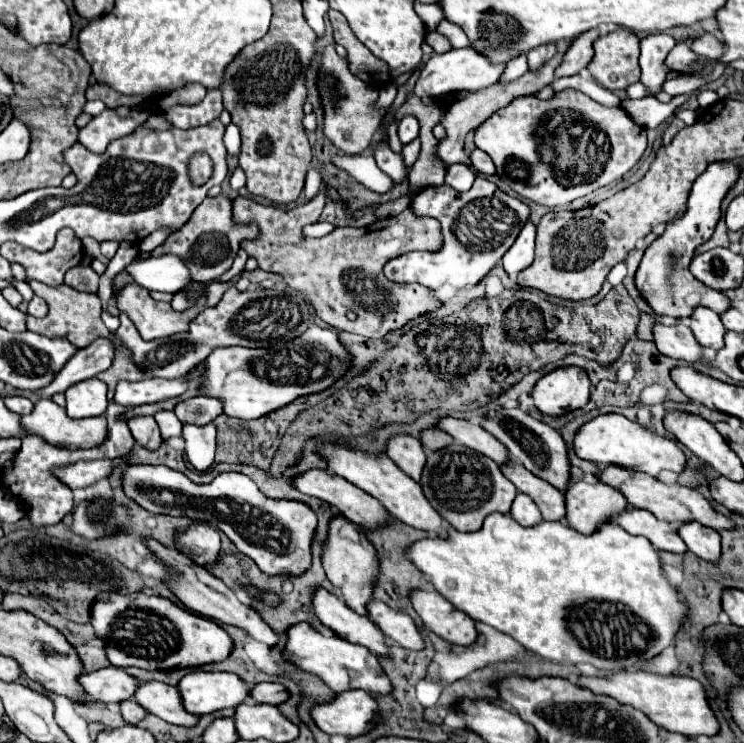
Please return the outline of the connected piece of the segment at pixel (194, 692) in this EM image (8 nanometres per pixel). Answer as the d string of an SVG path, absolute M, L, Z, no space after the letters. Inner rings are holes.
M195 670L177 684L183 706L191 714L209 714L221 708L235 708L247 700L249 686L231 672Z

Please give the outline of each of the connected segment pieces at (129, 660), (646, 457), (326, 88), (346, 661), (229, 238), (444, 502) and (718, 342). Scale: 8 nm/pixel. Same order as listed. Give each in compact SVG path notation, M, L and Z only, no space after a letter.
M99 592L91 608L91 624L97 638L105 642L107 660L117 668L197 668L225 660L233 648L229 634L213 620L183 610L169 598L149 596L145 592Z
M599 414L597 418L585 422L573 438L573 450L579 458L591 460L599 468L615 464L615 466L647 472L649 476L657 476L661 470L681 472L685 466L685 456L671 438L657 436L647 428L627 420L621 414Z
M327 46L323 52L321 72L319 72L319 92L325 108L325 136L343 152L347 154L361 154L369 148L375 132L379 130L379 122L387 110L375 110L371 102L377 98L377 90L359 80L355 74L349 72L347 62L337 56L333 46Z
M297 622L287 628L287 642L285 642L285 648L281 650L281 656L285 662L297 666L299 670L319 676L337 694L345 690L353 690L353 688L361 688L371 694L387 694L391 690L391 684L385 678L385 672L381 664L377 662L375 654L341 636L335 636L335 634L327 636L315 630L307 622Z
M215 196L215 198L205 198L197 208L195 208L195 214L191 214L189 222L179 230L179 232L173 232L159 248L155 248L153 252L141 252L137 256L137 260L145 260L149 256L163 256L163 254L175 254L179 256L189 272L191 272L191 278L193 280L199 280L199 282L211 282L215 278L219 278L221 274L225 274L231 264L233 264L233 258L239 250L239 242L245 240L245 238L255 238L257 234L257 226L235 226L233 218L231 218L231 200L225 198L225 196Z
M449 444L427 456L421 486L439 516L447 518L447 522L459 532L479 530L483 518L491 512L509 512L517 494L517 488L501 474L499 466L491 458L461 444Z
M703 306L695 308L689 318L689 328L701 346L709 346L713 350L719 350L723 346L725 328L719 314L715 314L713 310Z

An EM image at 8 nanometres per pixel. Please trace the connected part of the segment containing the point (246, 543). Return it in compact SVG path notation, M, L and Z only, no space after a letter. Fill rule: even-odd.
M127 466L123 472L125 494L145 510L167 516L187 516L221 530L239 552L255 560L265 574L301 574L311 566L311 538L317 526L307 504L295 500L273 500L259 492L245 474L225 472L211 484L195 484L185 474L167 466Z

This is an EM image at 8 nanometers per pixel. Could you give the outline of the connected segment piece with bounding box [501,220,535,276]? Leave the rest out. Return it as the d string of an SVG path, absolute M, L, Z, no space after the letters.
M529 220L521 234L517 236L515 244L507 250L501 264L509 276L517 276L519 270L527 268L533 262L533 250L535 250L535 224Z

